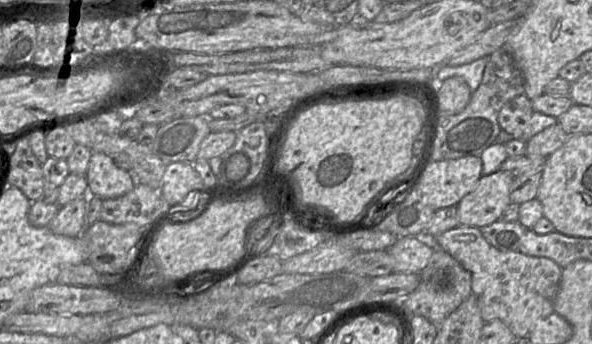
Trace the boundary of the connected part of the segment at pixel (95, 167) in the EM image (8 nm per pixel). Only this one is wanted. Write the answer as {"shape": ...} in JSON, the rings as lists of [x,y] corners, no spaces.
{"shape":[[[93,152],[86,172],[89,196],[101,199],[117,198],[130,192],[135,186],[131,171],[117,167],[113,158]]]}

